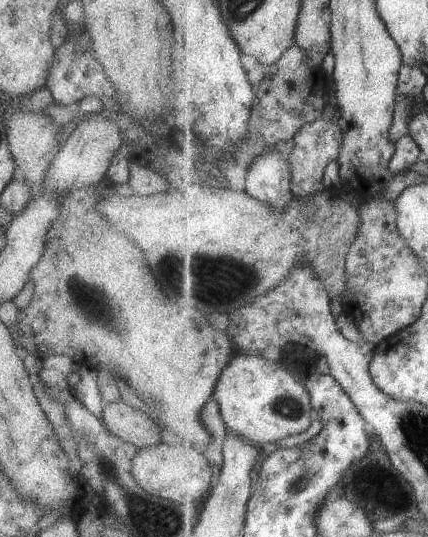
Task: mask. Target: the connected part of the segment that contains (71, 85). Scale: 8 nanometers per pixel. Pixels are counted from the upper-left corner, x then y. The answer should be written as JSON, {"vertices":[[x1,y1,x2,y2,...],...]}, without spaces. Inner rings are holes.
{"vertices":[[64,19,64,24,66,37,64,38,64,43,60,47,55,48,55,55,51,61,45,83,53,97,54,103,73,108,78,101,88,96,97,98,110,97,110,99,114,99,116,97,116,89,114,89,108,77,106,77,102,65,94,59,94,50,90,48,82,51,82,49,76,47,76,39,82,33,82,29,70,27,70,23,66,19]]}

